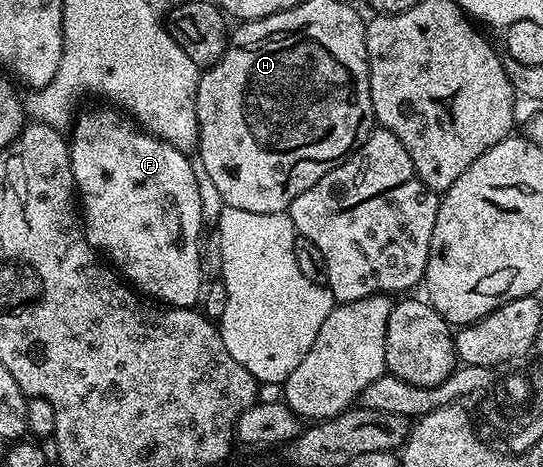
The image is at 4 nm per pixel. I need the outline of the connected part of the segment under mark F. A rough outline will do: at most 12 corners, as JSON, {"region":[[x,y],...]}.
{"region":[[82,108],[85,238],[146,298],[194,308],[202,182],[132,116]]}

